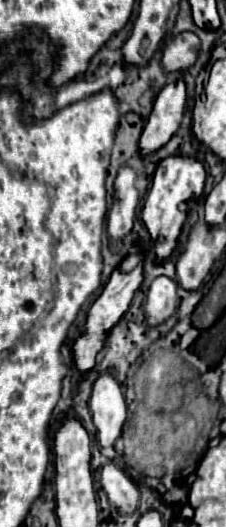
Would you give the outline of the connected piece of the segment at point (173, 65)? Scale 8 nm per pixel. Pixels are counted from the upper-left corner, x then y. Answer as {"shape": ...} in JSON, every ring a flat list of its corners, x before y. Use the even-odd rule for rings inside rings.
{"shape":[[183,32,167,44,161,64,165,74,175,74,175,72,185,72,189,70,199,54,199,38,191,32]]}

